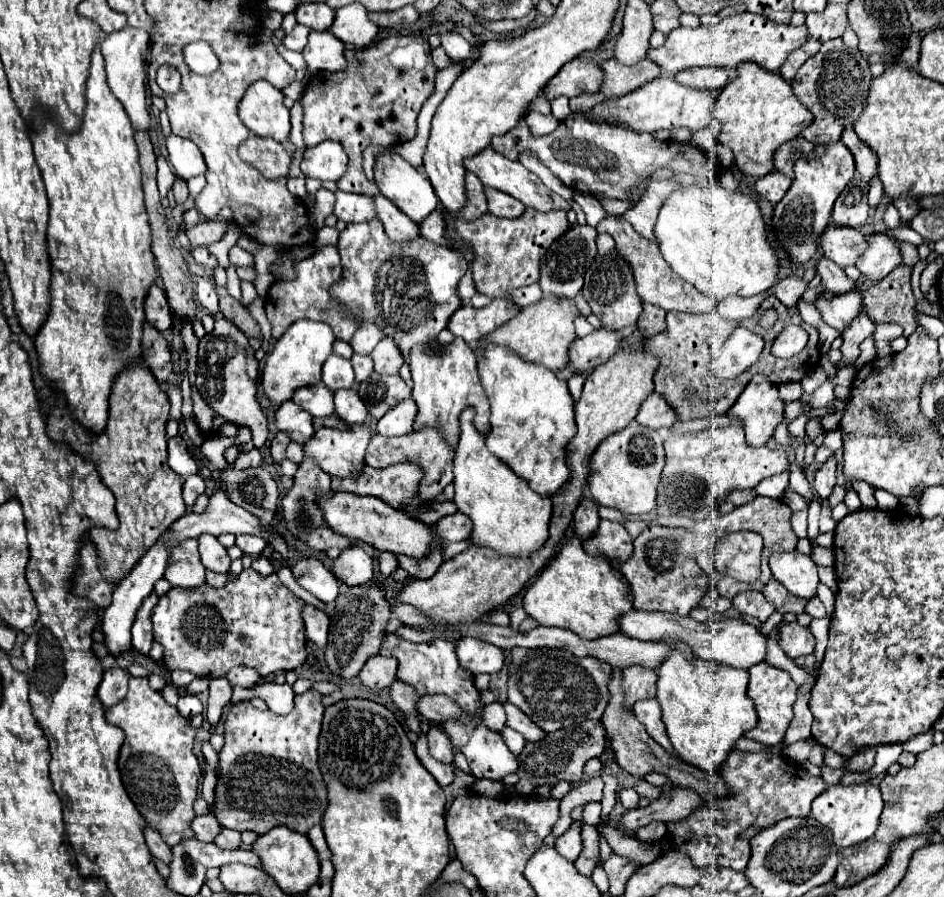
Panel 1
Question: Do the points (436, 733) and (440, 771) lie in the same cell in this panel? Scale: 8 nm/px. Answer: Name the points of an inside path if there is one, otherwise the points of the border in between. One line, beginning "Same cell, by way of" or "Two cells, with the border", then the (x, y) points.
Two cells, with the border (427, 734), (429, 753), (435, 759), (438, 759), (440, 762), (446, 764), (451, 764), (453, 762)

